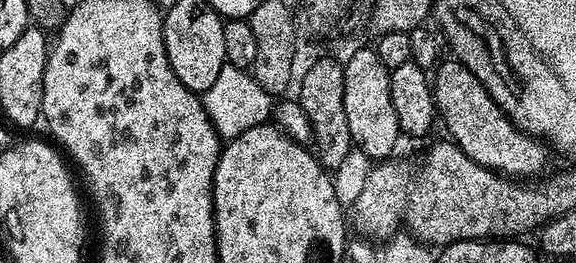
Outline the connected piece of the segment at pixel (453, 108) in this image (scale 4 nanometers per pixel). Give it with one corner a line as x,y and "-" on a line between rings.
443,60
437,66
432,77
432,88
434,90
434,107
437,116
446,124
449,140
460,146
464,155
472,159
477,165
483,165
485,169
493,169
495,173
505,175
510,179
534,179
539,176
538,172
546,165
546,149
538,137
531,135
527,130
516,127
511,121
509,112
497,105
495,94
491,93
484,83
480,81
461,60

